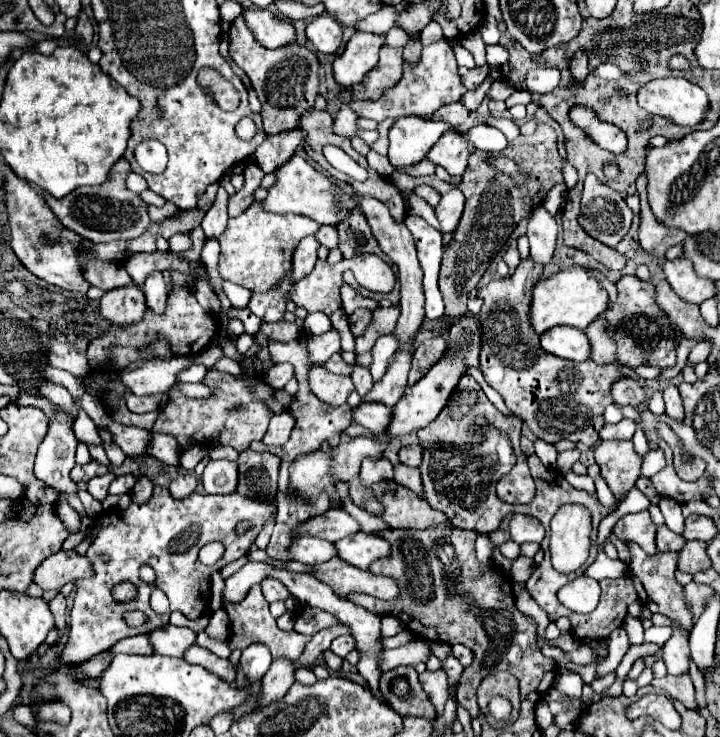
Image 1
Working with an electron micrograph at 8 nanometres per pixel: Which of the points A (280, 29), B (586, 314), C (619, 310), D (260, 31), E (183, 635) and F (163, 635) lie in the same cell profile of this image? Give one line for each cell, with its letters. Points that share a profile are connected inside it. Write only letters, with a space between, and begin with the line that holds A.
A D
B
C
E F

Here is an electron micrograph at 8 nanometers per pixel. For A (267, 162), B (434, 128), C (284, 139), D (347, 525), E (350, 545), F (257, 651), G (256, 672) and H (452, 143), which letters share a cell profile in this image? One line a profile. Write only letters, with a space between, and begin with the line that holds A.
A C
B
D
E
F G
H

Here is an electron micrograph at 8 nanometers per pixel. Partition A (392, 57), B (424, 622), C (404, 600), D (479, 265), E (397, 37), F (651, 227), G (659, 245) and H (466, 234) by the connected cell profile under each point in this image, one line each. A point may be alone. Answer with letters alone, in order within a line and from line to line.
A
B C
D H
E
F G

